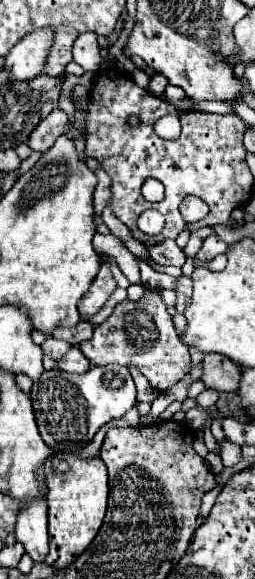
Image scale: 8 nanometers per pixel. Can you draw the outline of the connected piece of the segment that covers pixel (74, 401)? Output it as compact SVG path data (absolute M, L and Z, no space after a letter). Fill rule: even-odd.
M119 364L91 366L85 374L69 374L53 368L41 374L39 382L33 384L29 396L33 402L37 428L45 444L53 452L73 454L87 446L103 424L121 418L137 402L133 378L129 370Z

